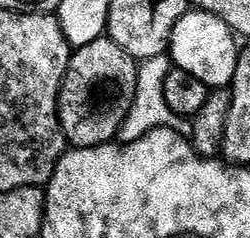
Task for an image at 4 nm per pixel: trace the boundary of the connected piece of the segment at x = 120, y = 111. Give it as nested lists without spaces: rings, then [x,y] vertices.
[[[107,35],[98,37],[89,47],[74,50],[59,93],[59,122],[68,146],[88,149],[114,142],[119,128],[131,117],[138,78],[136,59]]]

